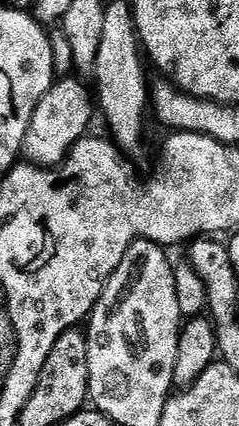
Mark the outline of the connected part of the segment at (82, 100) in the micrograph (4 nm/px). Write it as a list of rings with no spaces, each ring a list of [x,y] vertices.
[[[58,78],[47,93],[43,93],[43,101],[35,105],[35,113],[31,117],[31,125],[25,134],[21,146],[21,155],[26,164],[38,169],[53,169],[64,163],[69,150],[86,138],[89,122],[95,119],[95,95],[77,79]]]

